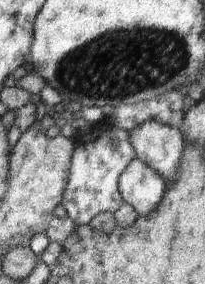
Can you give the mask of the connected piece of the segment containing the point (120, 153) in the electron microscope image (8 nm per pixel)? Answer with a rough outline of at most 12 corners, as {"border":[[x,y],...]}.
{"border":[[129,131],[76,134],[62,206],[76,225],[126,203]]}

